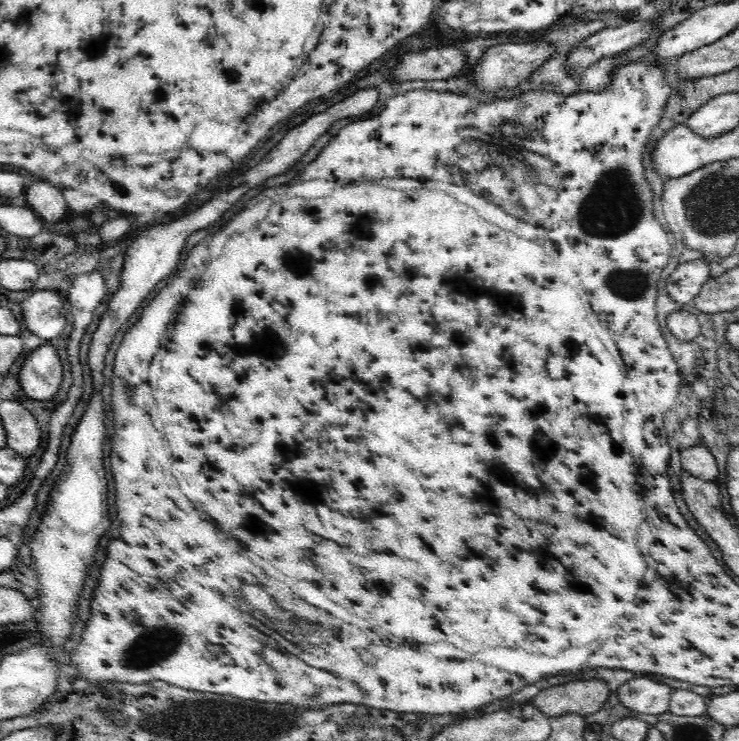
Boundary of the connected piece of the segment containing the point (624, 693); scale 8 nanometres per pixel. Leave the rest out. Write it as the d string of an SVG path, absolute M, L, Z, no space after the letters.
M647 676L628 679L618 689L618 700L630 710L642 714L660 714L669 710L674 688Z

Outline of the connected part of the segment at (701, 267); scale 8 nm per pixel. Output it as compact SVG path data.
M700 259L676 266L674 272L661 285L666 289L668 298L678 305L685 305L692 301L693 296L698 294L698 290L708 279L708 263Z

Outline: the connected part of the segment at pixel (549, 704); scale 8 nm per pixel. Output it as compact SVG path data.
M586 678L541 690L530 701L547 717L560 716L566 712L588 716L598 712L609 696L607 682L601 678Z

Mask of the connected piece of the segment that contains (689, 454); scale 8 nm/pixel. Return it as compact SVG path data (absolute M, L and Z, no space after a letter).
M704 445L687 448L680 454L680 465L686 474L704 481L716 481L718 476L717 460Z

